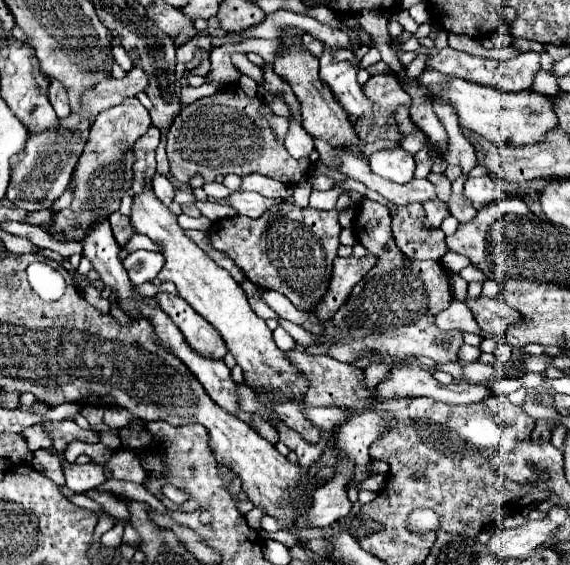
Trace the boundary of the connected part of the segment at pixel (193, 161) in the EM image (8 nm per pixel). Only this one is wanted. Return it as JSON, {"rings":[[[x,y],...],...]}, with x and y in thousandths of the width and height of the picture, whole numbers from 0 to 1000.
{"rings":[[[416,154],[325,186],[293,235],[293,278],[300,310],[318,324],[332,324],[342,310],[374,320],[377,310],[412,306],[426,313],[454,306],[500,327],[518,327],[546,296],[542,281],[514,281],[504,264],[479,246],[479,232],[465,225],[451,182]]]}

